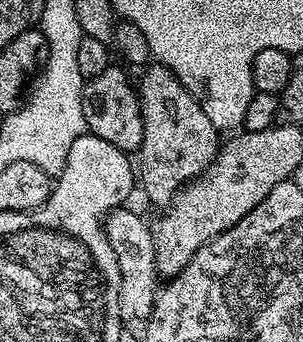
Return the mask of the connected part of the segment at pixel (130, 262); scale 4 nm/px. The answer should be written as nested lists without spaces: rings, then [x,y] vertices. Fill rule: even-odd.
[[[129,206],[114,208],[104,217],[105,233],[111,242],[111,250],[115,250],[115,258],[119,262],[121,285],[119,286],[119,302],[121,303],[122,321],[148,321],[153,315],[153,303],[157,301],[159,291],[159,273],[155,262],[155,246],[153,245],[152,227]]]

